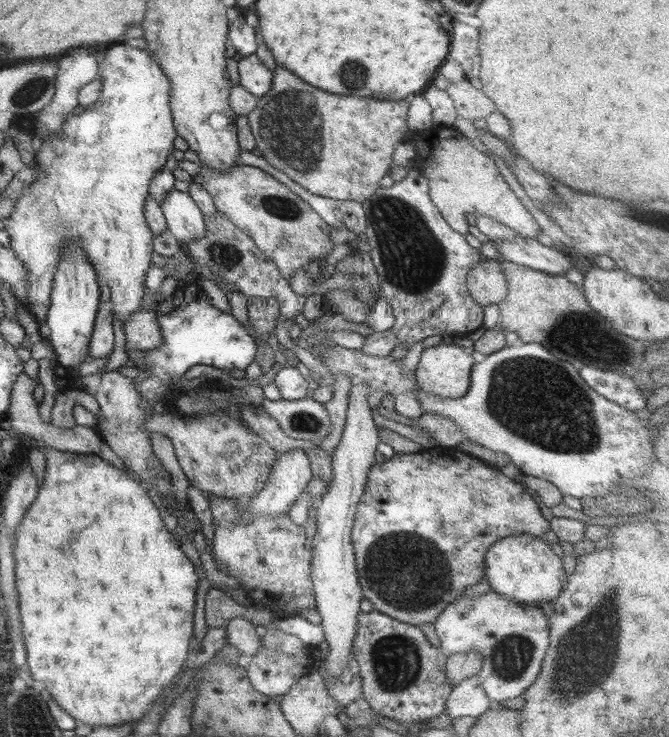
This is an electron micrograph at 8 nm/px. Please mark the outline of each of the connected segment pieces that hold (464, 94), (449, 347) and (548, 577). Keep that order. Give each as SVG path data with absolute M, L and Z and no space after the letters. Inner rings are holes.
M468 80L448 85L447 93L453 100L458 118L473 122L482 118L486 119L497 111L494 101Z
M454 343L425 348L414 372L417 388L429 395L434 394L451 399L459 399L464 396L470 388L470 371L474 366L474 358L471 353L472 350L454 345Z
M526 534L508 536L496 541L485 554L485 576L494 592L508 597L510 601L530 607L541 607L553 602L562 590L568 578L568 570L560 558L551 549L550 542Z

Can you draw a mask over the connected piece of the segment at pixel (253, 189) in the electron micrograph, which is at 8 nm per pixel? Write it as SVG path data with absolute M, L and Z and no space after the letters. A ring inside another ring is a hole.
M237 165L230 172L216 172L203 166L200 175L203 176L200 184L212 195L217 210L228 215L238 228L248 233L260 252L264 252L264 256L280 269L284 277L289 280L295 272L306 270L310 261L324 262L322 269L324 268L326 258L334 249L330 239L331 226L289 186L265 170L248 165Z

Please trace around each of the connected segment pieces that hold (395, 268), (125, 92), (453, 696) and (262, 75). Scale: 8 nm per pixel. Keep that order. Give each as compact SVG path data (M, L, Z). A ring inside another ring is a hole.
M407 170L406 177L397 183L394 183L390 187L378 187L378 190L368 199L362 202L364 205L365 215L367 218L368 226L366 226L366 236L368 237L368 244L370 245L372 261L377 268L379 274L380 288L382 288L382 294L380 298L386 299L387 303L393 308L393 315L395 318L394 326L390 329L390 332L394 333L397 338L397 345L400 343L410 348L416 342L424 340L429 336L440 334L441 336L452 336L452 337L466 337L472 332L478 329L483 323L483 307L478 304L470 294L468 290L466 279L468 271L474 268L478 263L484 260L484 257L478 252L477 248L474 248L465 239L465 235L456 232L447 222L446 219L441 215L441 212L436 208L433 200L430 198L429 193L429 180L427 176L422 176L420 170Z
M123 42L110 46L102 60L98 61L99 78L102 81L103 87L100 98L96 100L95 104L86 108L82 114L68 118L62 124L62 127L55 131L55 134L50 134L49 140L42 140L42 143L37 143L36 146L36 165L34 168L41 171L41 175L32 181L26 194L19 197L13 208L12 214L9 218L4 218L3 222L8 234L11 236L10 250L16 254L16 258L24 263L27 268L27 288L23 289L21 294L16 294L16 298L20 300L20 304L26 307L31 312L31 306L34 303L49 304L51 297L51 290L53 287L54 275L56 267L62 261L62 251L67 246L69 236L77 239L77 246L88 255L88 262L95 268L99 279L108 285L111 290L111 310L115 313L115 318L120 322L127 322L129 316L143 308L142 298L144 298L145 276L148 269L152 267L152 252L154 234L148 226L144 209L147 196L149 195L149 184L152 177L159 170L164 169L167 156L170 156L174 150L173 140L177 136L176 129L173 124L172 108L170 108L171 91L170 79L166 73L161 69L161 66L156 62L148 52L140 50L140 48L132 48L132 46L125 46Z
M479 674L461 680L453 686L445 702L445 713L450 718L482 716L493 705L481 687Z
M255 54L246 57L238 57L237 69L240 77L240 85L248 92L260 98L271 87L273 73L266 67Z

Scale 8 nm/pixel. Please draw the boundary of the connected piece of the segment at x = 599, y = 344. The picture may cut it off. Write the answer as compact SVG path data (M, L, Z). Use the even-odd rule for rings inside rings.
M499 260L499 263L509 284L509 293L497 304L501 314L499 325L506 332L516 332L520 342L540 342L548 346L548 350L554 356L560 356L560 360L568 360L576 368L580 368L580 360L584 360L586 366L592 364L594 368L604 368L604 370L619 372L634 378L634 374L642 366L640 356L643 356L642 352L644 352L646 342L632 340L630 336L624 336L624 333L616 336L608 320L604 320L604 316L592 310L580 285L574 284L565 275L549 275L509 261Z

